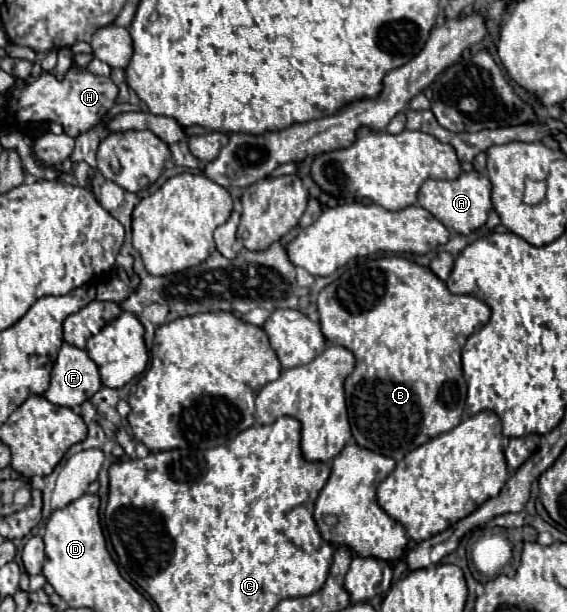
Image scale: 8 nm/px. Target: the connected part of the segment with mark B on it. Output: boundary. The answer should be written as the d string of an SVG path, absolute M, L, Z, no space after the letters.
M375 255L355 259L327 285L317 299L321 331L333 343L355 355L355 369L345 379L345 397L353 439L359 447L401 461L425 441L459 425L467 383L461 371L461 349L469 335L489 321L489 307L473 295L453 295L429 269L399 255Z

